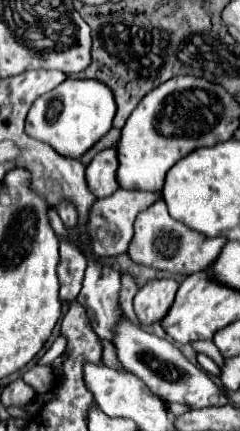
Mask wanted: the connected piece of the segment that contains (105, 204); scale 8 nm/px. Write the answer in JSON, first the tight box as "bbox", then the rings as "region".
{"bbox":[87,188,161,258],"region":[[[119,188],[115,194],[101,198],[95,202],[91,210],[91,222],[87,230],[91,230],[91,250],[95,250],[97,258],[109,258],[127,252],[127,246],[133,238],[133,222],[141,210],[147,210],[153,202],[161,198],[161,192],[145,192],[145,190],[125,190]]]}

